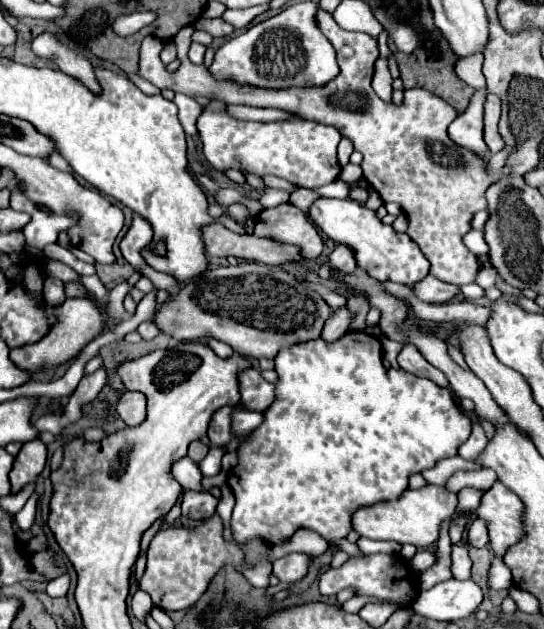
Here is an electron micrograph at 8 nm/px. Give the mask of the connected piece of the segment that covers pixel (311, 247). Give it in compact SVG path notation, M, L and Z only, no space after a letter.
M292 203L260 211L254 231L258 237L274 237L284 243L300 245L306 259L316 259L324 247L322 237L310 217Z

